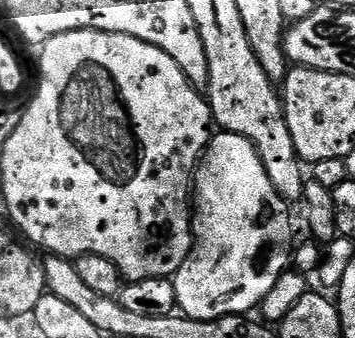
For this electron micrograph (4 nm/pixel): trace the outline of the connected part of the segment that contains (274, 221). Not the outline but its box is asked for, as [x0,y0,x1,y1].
[173,133,288,322]

